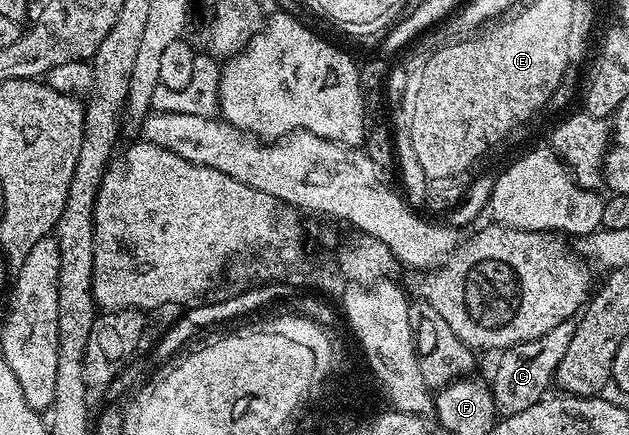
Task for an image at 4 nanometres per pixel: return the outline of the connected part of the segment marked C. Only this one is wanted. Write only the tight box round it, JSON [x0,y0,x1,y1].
[491,320,576,417]

